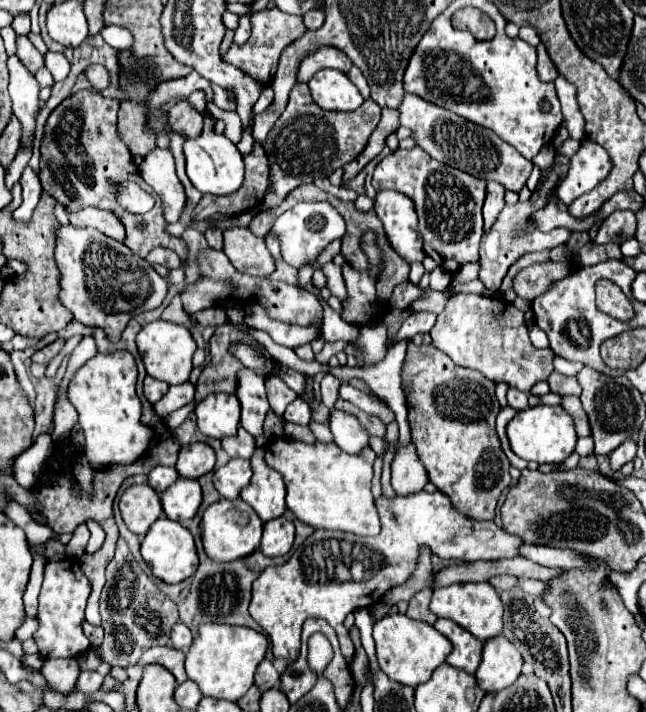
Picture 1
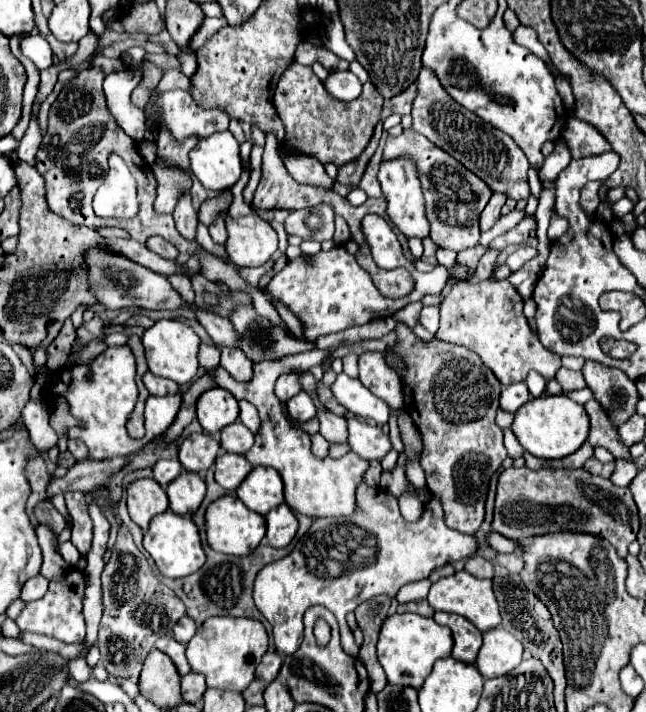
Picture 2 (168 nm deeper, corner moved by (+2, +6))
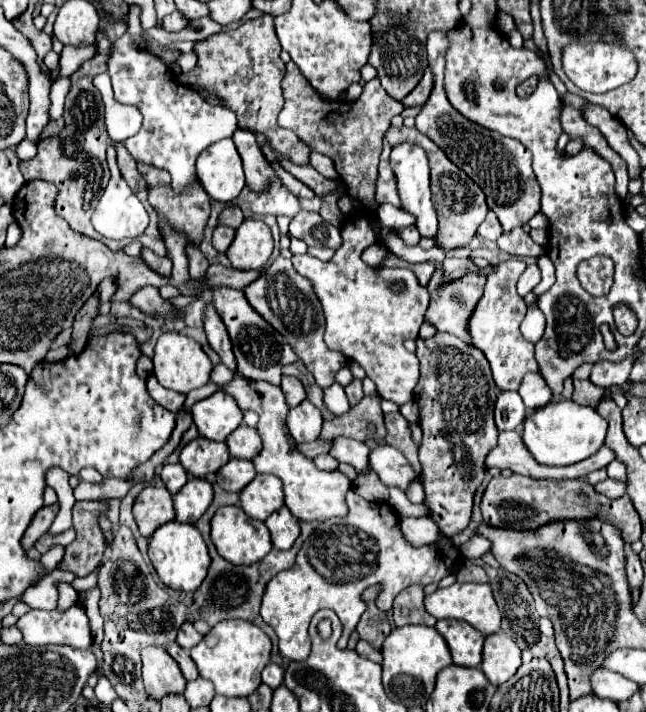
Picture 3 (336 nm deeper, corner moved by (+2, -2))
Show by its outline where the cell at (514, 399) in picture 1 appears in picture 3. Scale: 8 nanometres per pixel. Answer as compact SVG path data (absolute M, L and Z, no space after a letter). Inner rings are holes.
M501 392L495 402L495 424L499 430L519 430L525 422L525 404L517 392Z

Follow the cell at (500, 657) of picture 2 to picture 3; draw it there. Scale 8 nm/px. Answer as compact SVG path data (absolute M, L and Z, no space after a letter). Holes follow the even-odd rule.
M497 632L485 638L481 670L493 686L507 682L517 672L519 666L521 666L521 650L507 634Z

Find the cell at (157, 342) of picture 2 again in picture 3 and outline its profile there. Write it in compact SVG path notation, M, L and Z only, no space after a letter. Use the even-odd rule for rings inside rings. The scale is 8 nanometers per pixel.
M165 332L165 334L159 336L157 346L155 346L153 364L155 364L153 374L157 376L159 384L169 388L169 390L181 392L181 394L187 394L191 390L207 384L209 382L209 372L213 368L209 356L201 350L201 346L193 338L183 336L179 332Z

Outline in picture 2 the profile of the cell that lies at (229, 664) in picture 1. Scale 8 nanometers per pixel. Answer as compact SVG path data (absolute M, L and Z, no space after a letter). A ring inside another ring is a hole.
M207 618L187 644L191 668L207 678L209 688L243 692L255 678L255 668L267 652L267 632L259 620L251 618Z

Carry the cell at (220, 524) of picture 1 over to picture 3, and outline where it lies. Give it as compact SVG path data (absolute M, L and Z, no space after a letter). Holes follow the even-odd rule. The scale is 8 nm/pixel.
M221 506L211 518L211 540L217 552L233 564L255 564L271 550L271 536L263 522L249 518L239 506Z

